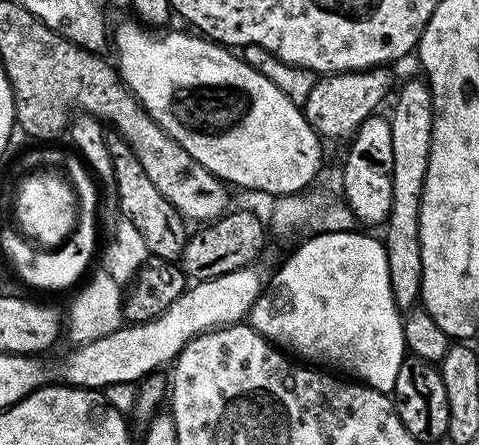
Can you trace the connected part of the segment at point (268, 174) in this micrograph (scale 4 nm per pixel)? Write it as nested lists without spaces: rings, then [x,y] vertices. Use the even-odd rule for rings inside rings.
[[[136,19],[124,21],[117,29],[116,26],[114,29],[114,45],[116,41],[116,49],[120,52],[119,74],[133,96],[144,105],[145,111],[152,116],[154,123],[164,133],[168,133],[171,140],[177,141],[189,153],[193,161],[202,163],[202,167],[206,167],[206,171],[210,171],[215,177],[219,177],[221,181],[229,186],[237,185],[240,189],[257,189],[260,193],[269,193],[272,199],[305,192],[312,185],[310,184],[311,181],[320,173],[320,164],[324,161],[324,146],[326,145],[320,134],[316,132],[315,127],[311,126],[304,117],[303,108],[297,103],[295,105],[266,74],[259,73],[254,66],[247,65],[240,57],[231,57],[228,54],[231,52],[220,51],[216,58],[204,57],[205,42],[199,36],[183,37],[180,33],[168,33],[164,38],[160,38],[156,33],[159,32],[145,27]]]

